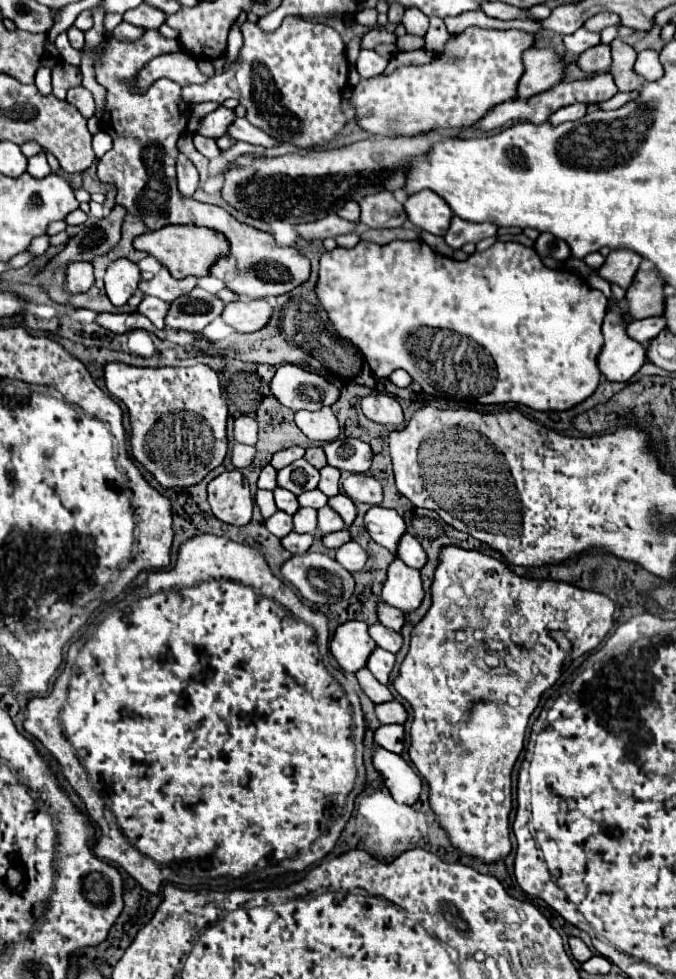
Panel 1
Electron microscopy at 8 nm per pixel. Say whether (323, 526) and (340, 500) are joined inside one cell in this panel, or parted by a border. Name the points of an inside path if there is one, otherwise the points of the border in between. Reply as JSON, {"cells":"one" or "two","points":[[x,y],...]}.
{"cells":"two","points":[[328,505],[330,505],[342,517],[342,520],[346,523],[347,527]]}

